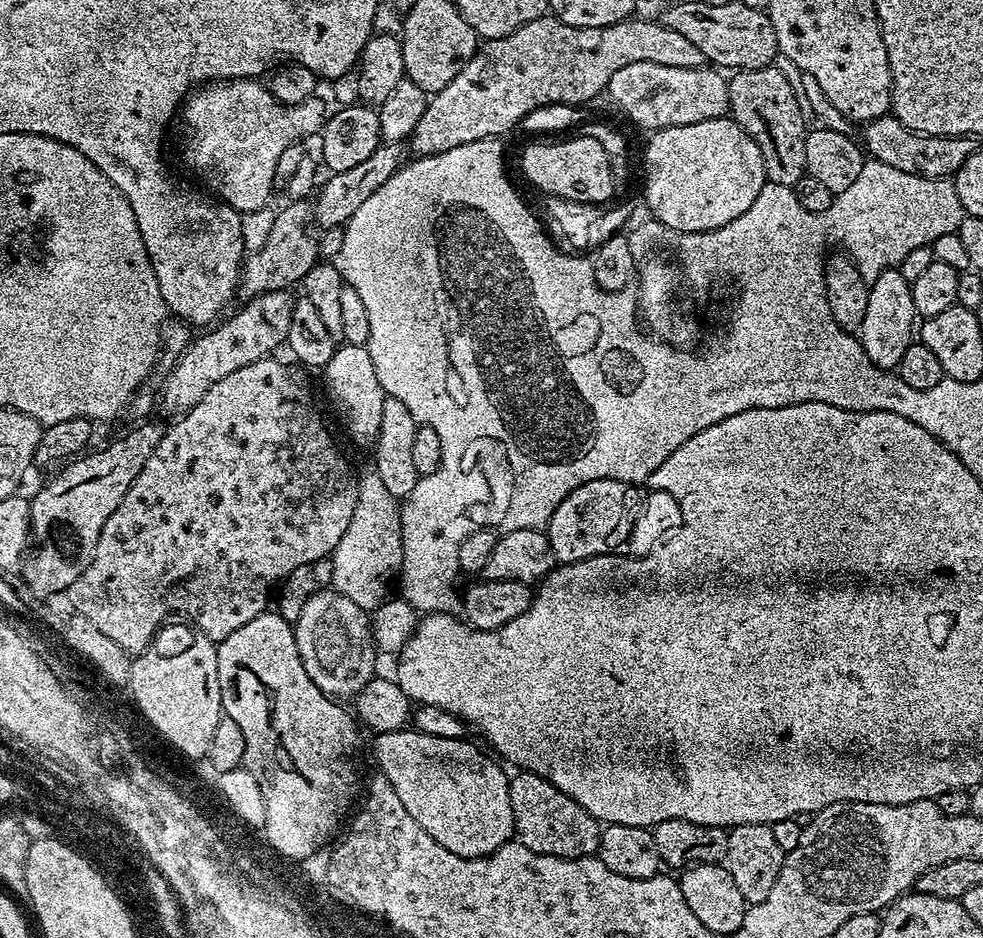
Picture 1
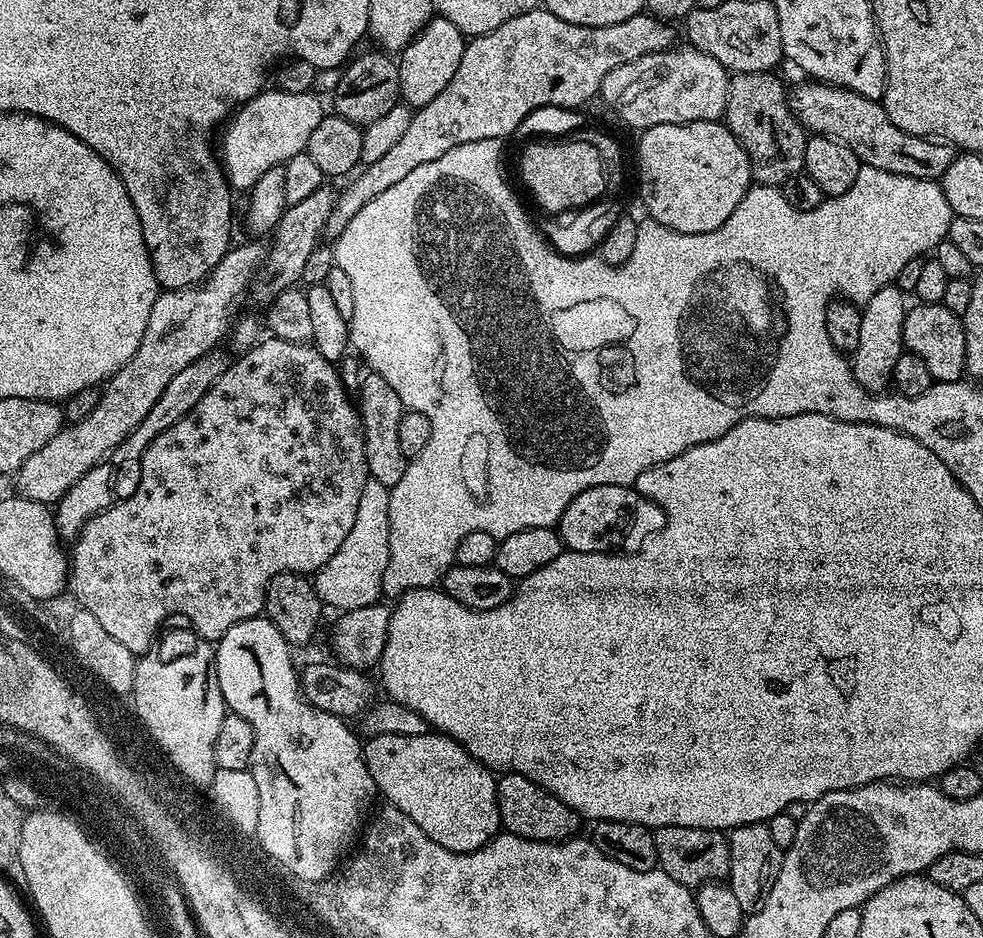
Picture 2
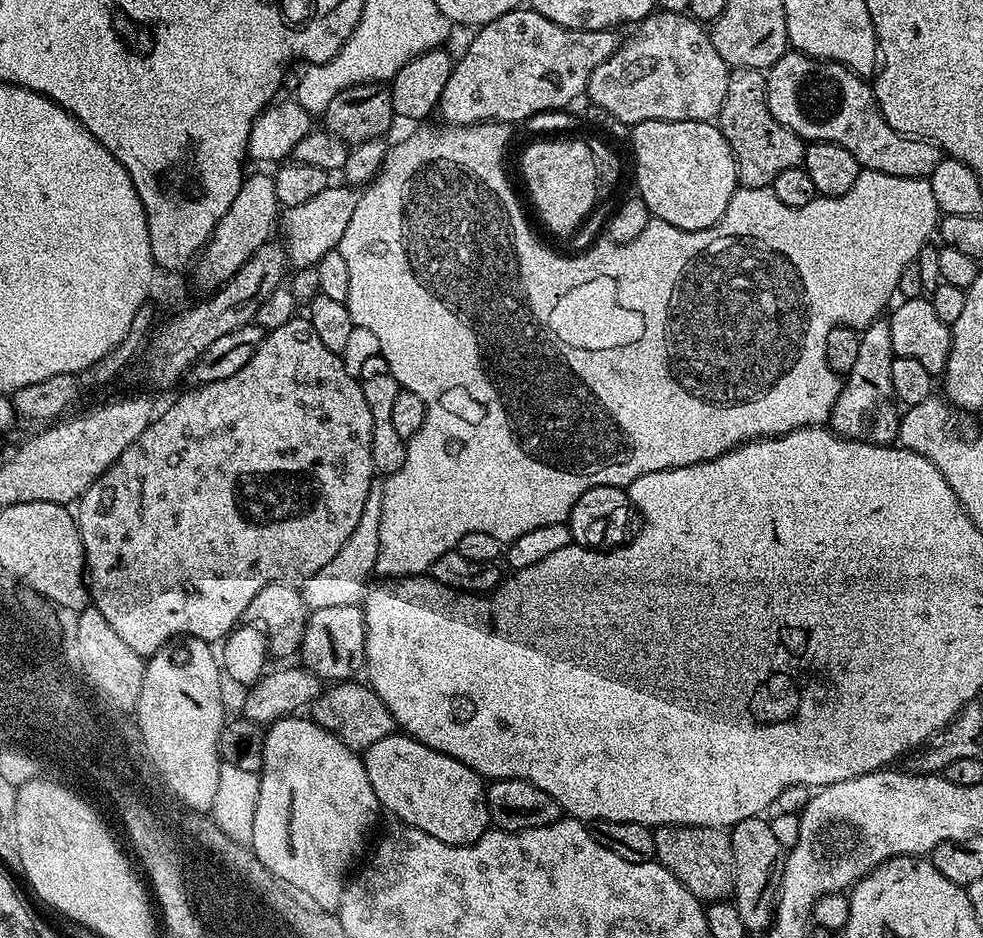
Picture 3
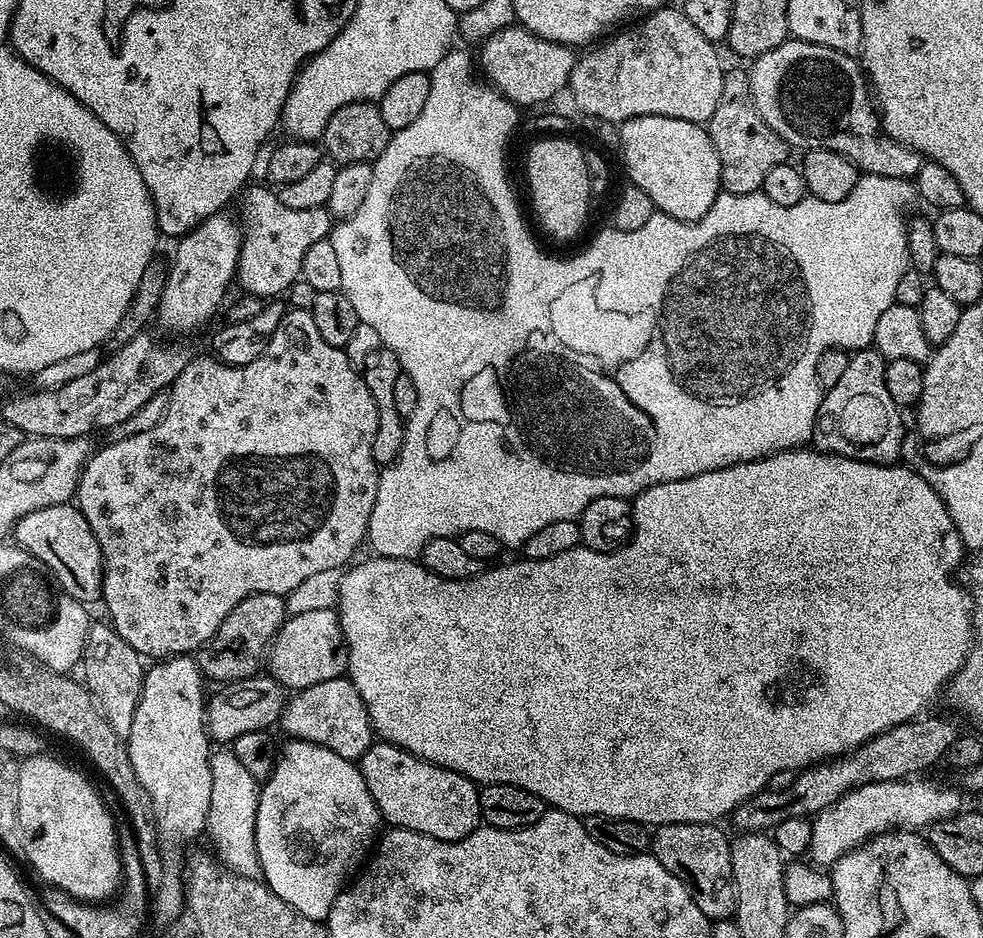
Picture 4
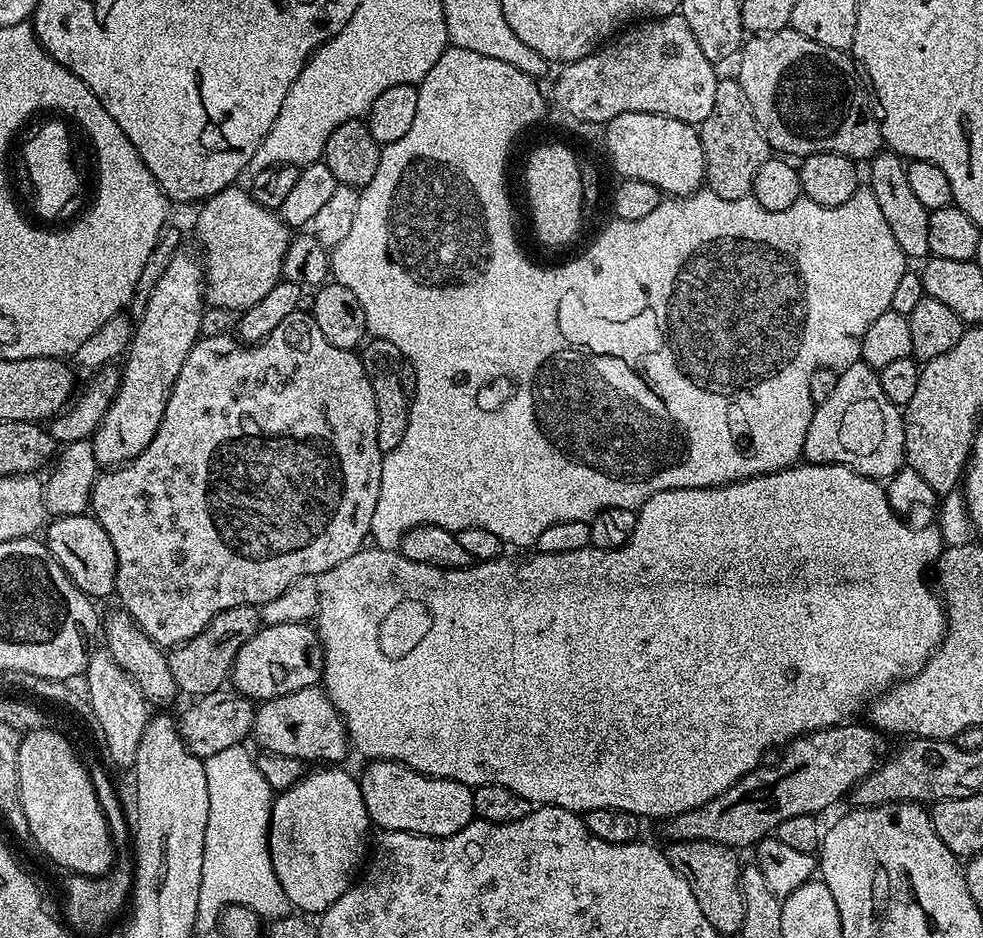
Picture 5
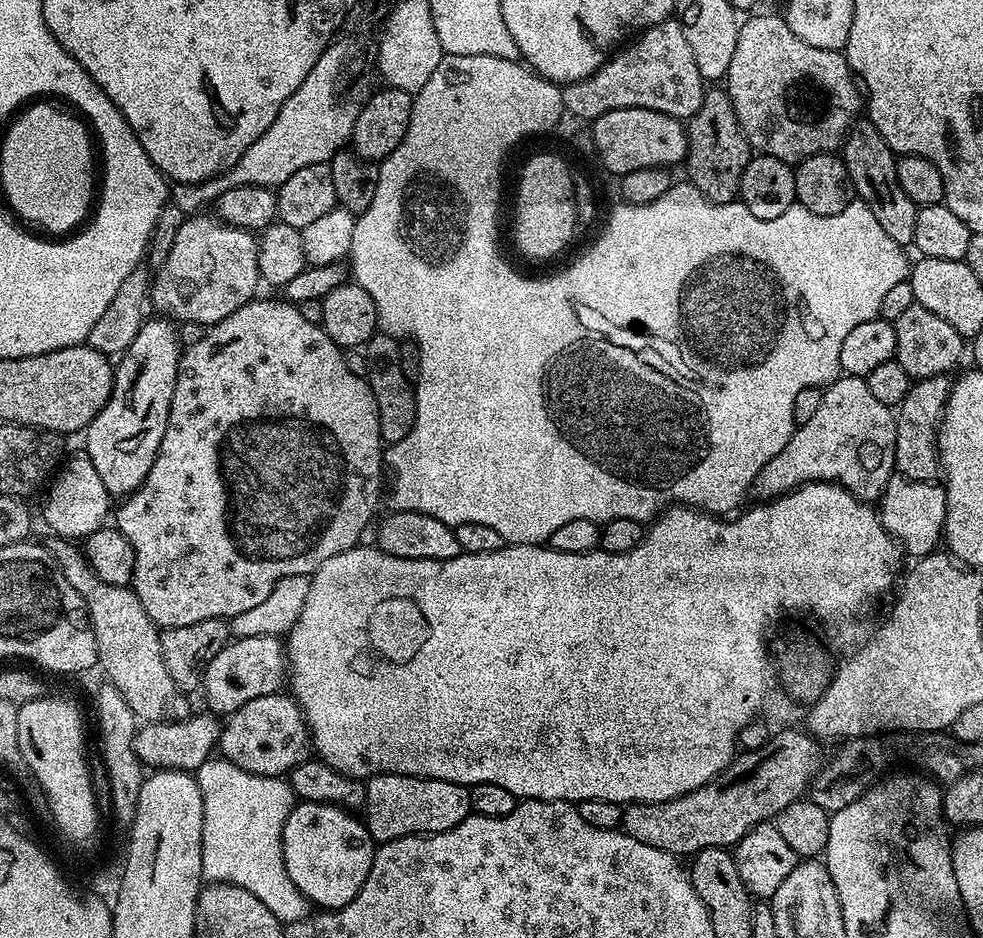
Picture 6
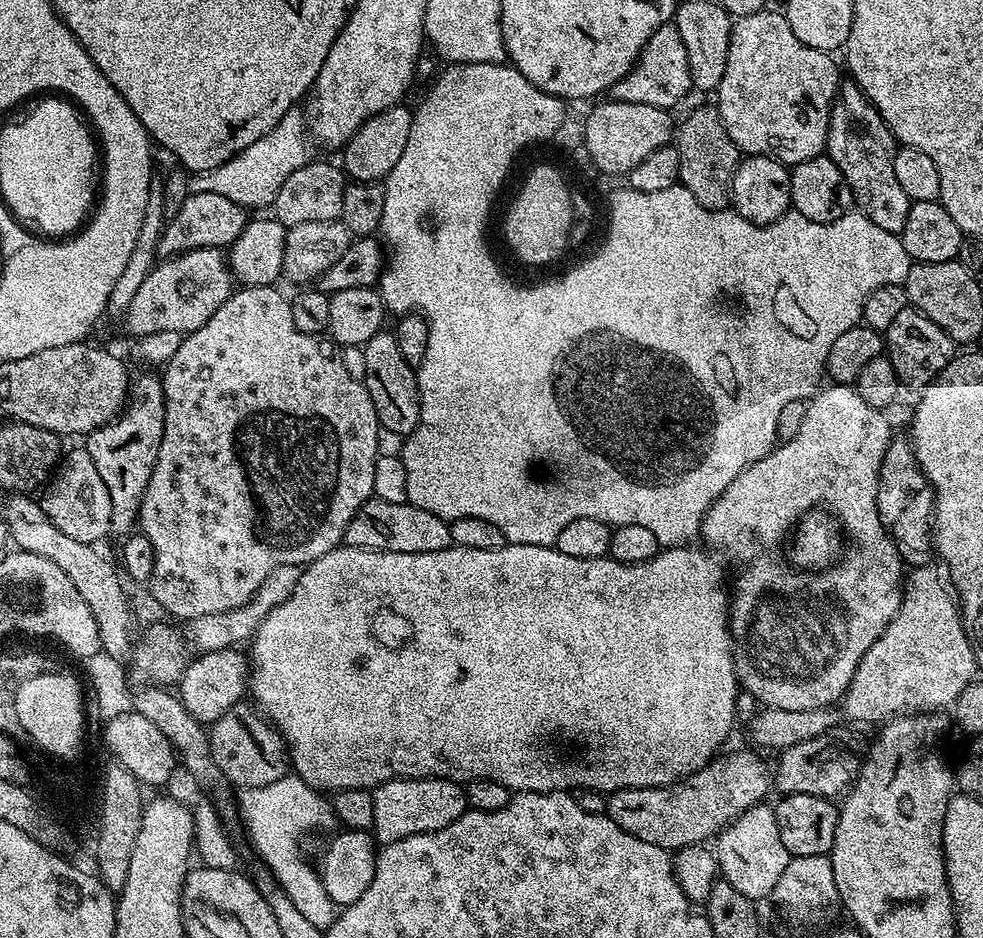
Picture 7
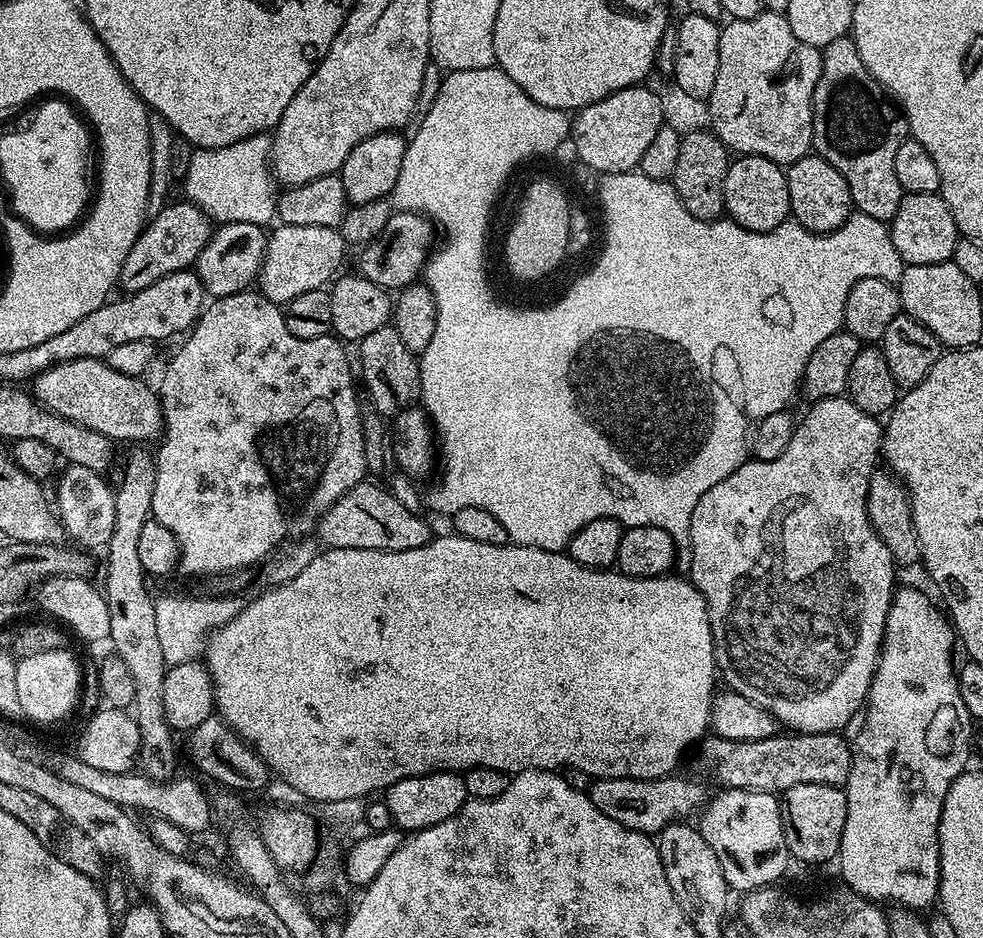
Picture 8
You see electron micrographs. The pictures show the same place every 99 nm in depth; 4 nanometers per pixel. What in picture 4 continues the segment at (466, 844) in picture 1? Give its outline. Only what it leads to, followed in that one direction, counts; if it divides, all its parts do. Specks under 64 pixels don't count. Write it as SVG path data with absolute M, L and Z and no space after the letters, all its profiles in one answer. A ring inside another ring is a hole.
M373 742L360 756L358 767L362 778L366 778L370 798L374 798L381 817L393 828L414 830L439 840L461 840L481 827L480 788L454 770L383 742Z

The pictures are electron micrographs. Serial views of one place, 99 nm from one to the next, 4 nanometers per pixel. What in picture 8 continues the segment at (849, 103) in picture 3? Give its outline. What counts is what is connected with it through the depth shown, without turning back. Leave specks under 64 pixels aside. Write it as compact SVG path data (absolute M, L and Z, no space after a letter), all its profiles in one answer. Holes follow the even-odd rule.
M765 10L754 18L727 23L720 30L718 79L707 98L711 131L733 153L761 156L781 166L798 162L813 151L812 99L822 70L821 49L794 38L787 15L778 12Z

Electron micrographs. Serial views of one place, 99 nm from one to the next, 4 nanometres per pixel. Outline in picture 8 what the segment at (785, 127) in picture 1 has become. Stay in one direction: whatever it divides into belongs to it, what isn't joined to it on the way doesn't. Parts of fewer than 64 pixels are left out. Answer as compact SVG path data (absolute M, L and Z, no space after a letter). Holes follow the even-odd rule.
M711 130L690 132L682 136L678 150L678 162L674 166L670 183L675 188L682 206L694 214L694 218L719 220L725 215L724 183L730 163L729 149Z

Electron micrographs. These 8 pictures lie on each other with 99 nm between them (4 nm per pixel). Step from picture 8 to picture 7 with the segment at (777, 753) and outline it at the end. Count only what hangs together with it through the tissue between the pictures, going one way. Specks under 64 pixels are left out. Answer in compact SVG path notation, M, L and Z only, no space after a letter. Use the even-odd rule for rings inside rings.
M837 726L831 732L818 734L818 738L809 738L807 742L798 742L798 746L785 748L777 755L780 757L776 764L774 760L775 791L780 794L814 794L827 800L843 797L858 778L865 755L859 738L843 726Z

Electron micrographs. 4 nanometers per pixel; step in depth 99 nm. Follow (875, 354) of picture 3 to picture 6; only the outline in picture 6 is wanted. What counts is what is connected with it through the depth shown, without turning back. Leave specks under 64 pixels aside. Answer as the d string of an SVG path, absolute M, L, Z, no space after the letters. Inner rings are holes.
M841 375L840 379L823 389L822 406L818 406L810 422L799 425L793 432L790 442L758 474L754 492L760 498L775 498L786 492L793 492L801 484L814 484L826 480L840 484L853 492L859 500L876 502L886 490L887 482L896 472L896 418L889 405L878 402L863 376Z

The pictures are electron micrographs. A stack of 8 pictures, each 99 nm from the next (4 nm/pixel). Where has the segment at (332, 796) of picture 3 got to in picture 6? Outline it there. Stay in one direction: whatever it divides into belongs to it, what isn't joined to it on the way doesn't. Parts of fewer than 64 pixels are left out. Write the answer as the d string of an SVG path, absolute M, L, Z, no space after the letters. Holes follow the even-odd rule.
M300 802L282 826L282 854L290 882L320 910L335 910L349 904L362 890L377 850L368 829L347 808L333 804Z

